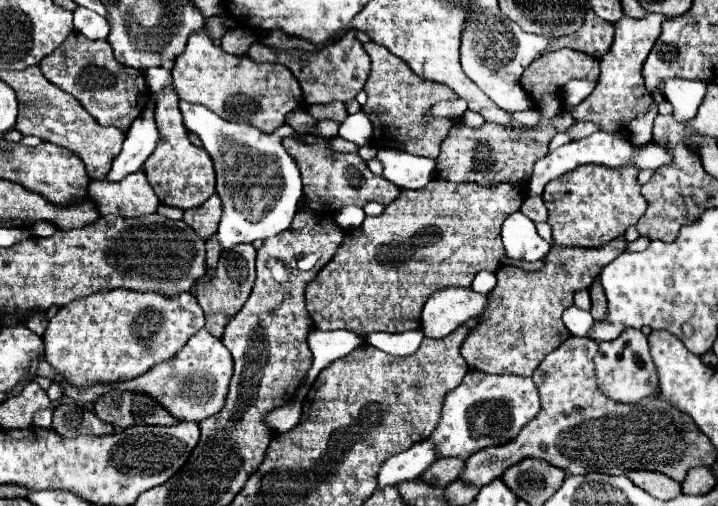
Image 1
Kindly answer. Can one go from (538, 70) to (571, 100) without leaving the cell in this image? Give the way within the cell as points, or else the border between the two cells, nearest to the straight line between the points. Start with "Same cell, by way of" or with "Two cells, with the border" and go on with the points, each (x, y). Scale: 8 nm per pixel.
Two cells, with the border (561, 95), (562, 88), (564, 88), (564, 86), (570, 80), (584, 79), (596, 81)

